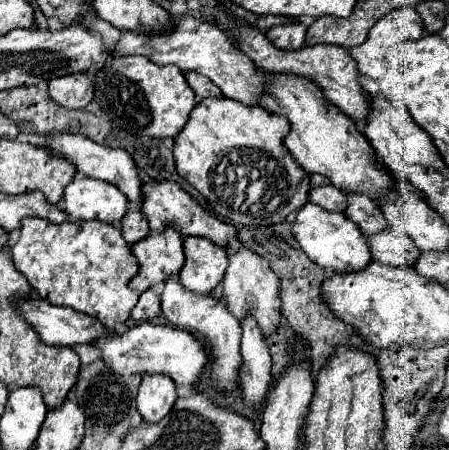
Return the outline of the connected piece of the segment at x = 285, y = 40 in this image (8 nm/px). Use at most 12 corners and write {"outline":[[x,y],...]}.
{"outline":[[303,22],[273,26],[265,32],[277,48],[303,46],[307,26]]}

